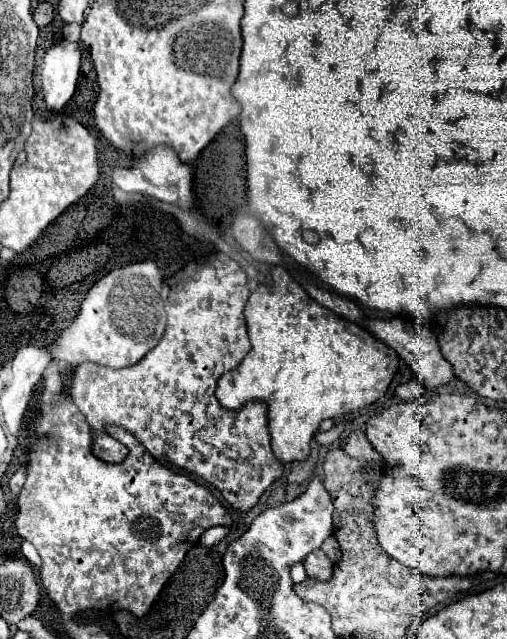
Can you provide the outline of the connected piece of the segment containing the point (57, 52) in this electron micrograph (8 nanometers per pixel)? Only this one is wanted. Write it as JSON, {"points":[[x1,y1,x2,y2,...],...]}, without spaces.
{"points":[[61,41,59,45,51,47,43,61,41,71,41,85,43,85,43,99,49,109,59,111,65,103,73,97,79,69,81,69,81,53,79,45,71,41]]}

